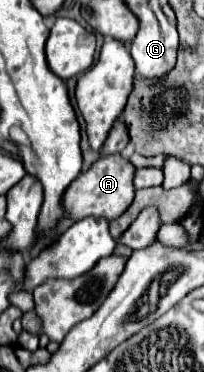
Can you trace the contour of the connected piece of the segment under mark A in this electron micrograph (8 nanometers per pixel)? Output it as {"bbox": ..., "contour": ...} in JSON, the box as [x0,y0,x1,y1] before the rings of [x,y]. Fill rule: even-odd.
{"bbox":[62,154,134,222],"contour":[[[120,154],[114,156],[102,156],[98,162],[92,164],[88,172],[82,172],[64,192],[62,196],[62,210],[64,218],[78,222],[80,218],[86,216],[96,216],[96,218],[106,218],[106,220],[116,220],[126,212],[126,208],[134,200],[134,166],[124,160]]]}

